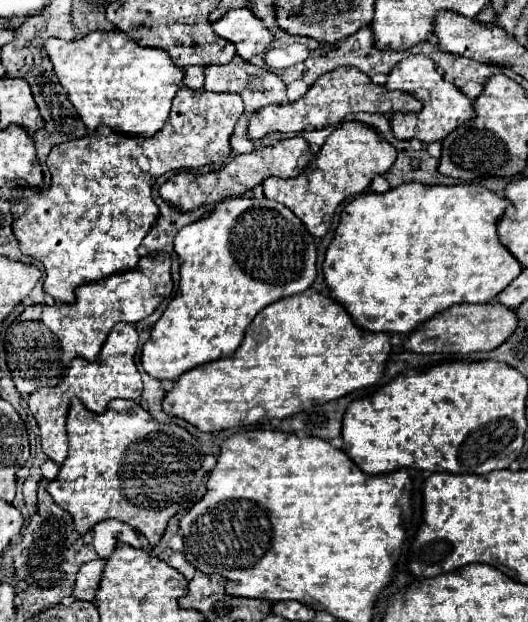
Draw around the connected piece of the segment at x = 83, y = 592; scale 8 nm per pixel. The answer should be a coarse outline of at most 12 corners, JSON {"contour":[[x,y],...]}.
{"contour":[[103,558],[83,564],[75,580],[77,600],[95,600]]}

